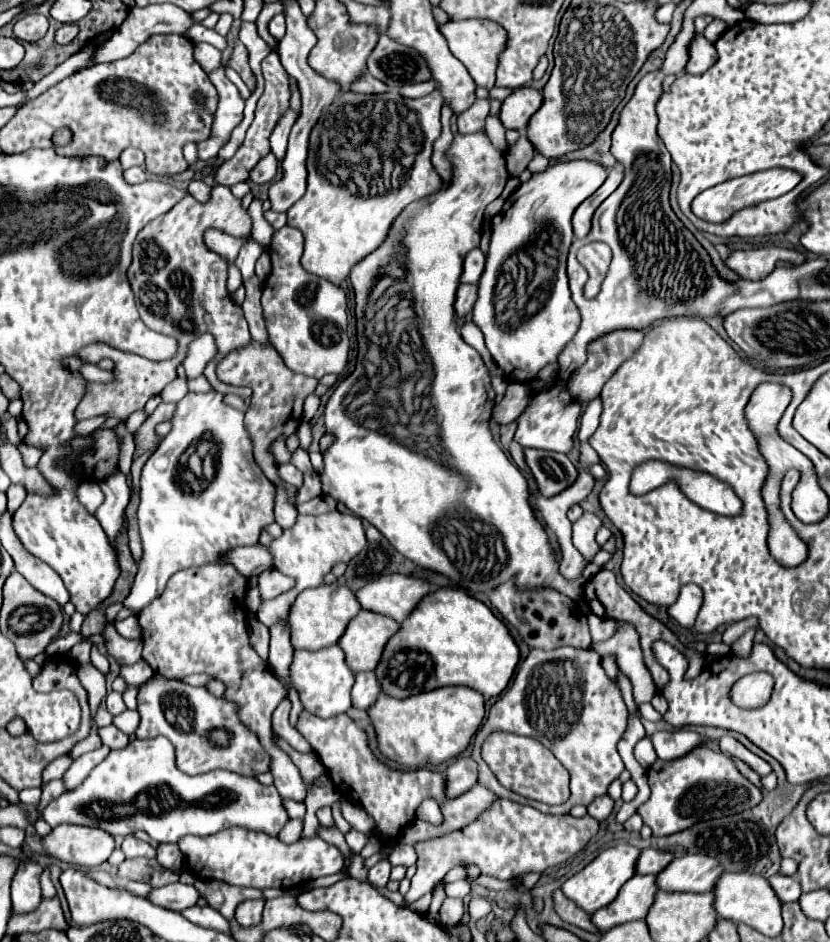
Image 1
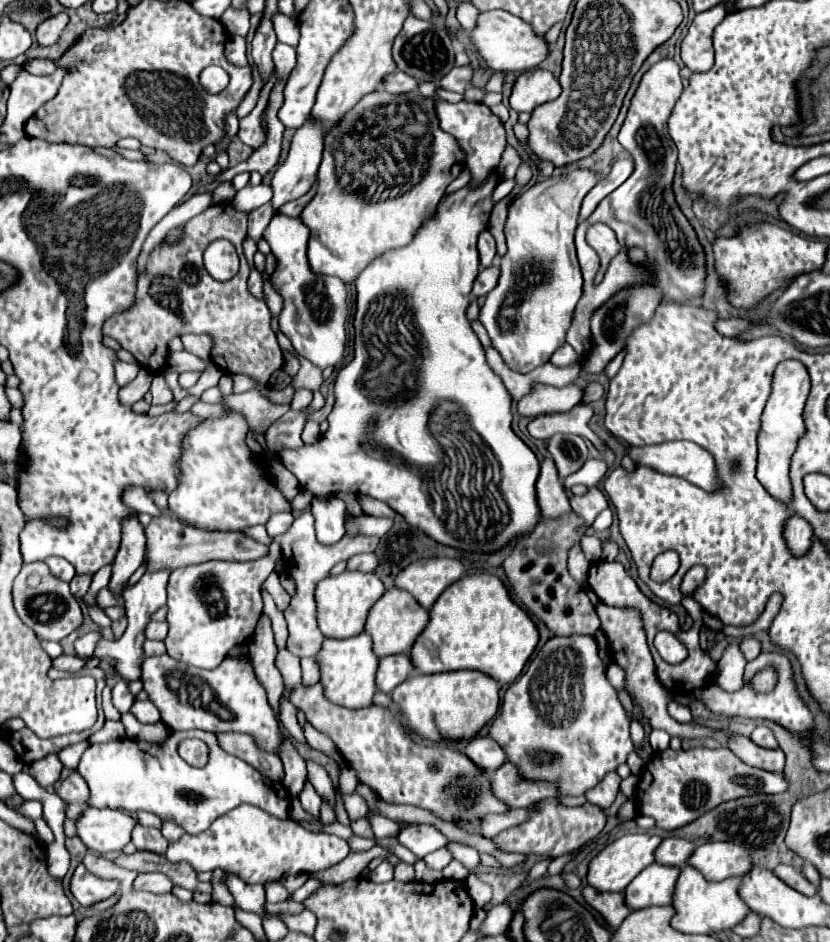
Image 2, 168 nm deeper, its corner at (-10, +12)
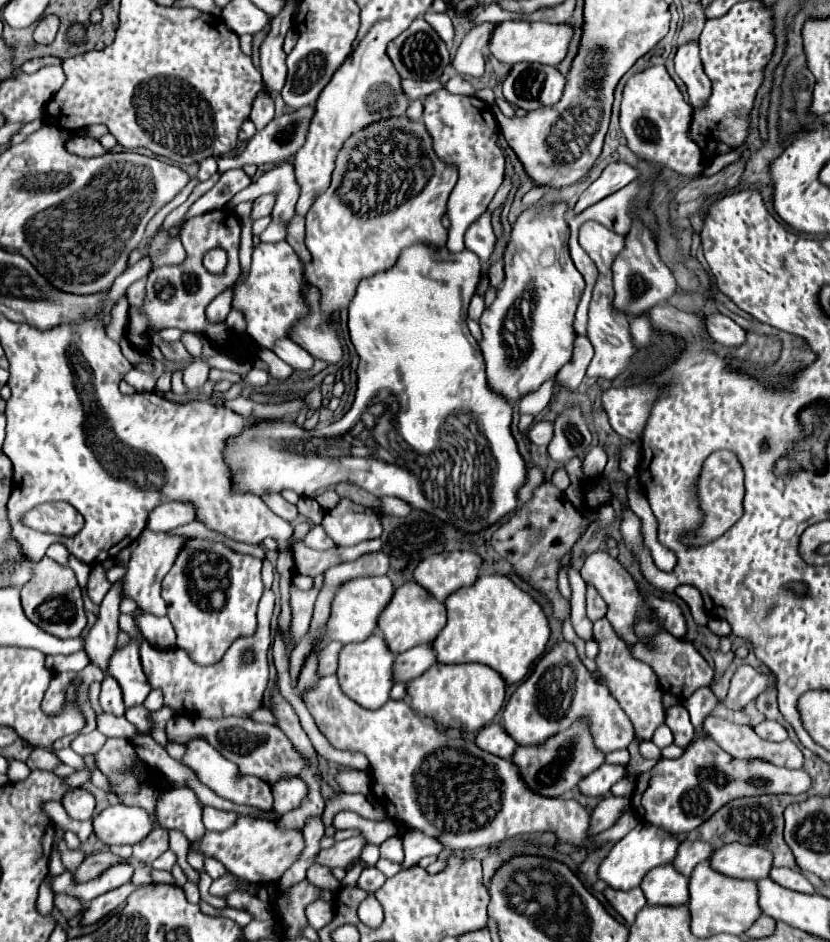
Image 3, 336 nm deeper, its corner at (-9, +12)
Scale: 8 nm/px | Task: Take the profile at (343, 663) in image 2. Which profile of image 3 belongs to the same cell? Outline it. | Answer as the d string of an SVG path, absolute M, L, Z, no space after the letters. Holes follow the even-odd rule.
M375 631L369 639L361 643L345 645L339 655L339 671L337 671L343 693L353 697L353 701L365 709L377 709L385 705L389 701L389 691L395 685L393 663L395 663L395 653L391 653L379 631Z

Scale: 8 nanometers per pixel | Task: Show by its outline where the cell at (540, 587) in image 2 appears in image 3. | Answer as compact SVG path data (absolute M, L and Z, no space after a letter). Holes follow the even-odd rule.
M545 479L539 487L533 489L533 497L515 513L511 513L491 537L493 549L501 557L505 557L515 567L515 571L531 583L533 589L547 595L553 605L553 615L559 621L563 621L571 611L569 601L565 601L557 589L559 561L563 559L563 555L571 553L571 547L577 543L583 531L585 527L581 513L571 505L563 491L559 491L549 479Z

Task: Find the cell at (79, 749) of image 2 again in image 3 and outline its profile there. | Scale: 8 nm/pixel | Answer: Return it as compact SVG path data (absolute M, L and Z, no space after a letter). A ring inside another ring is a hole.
M33 749L29 759L27 759L27 767L29 769L47 769L47 771L53 771L61 761L57 757L53 757L51 751L45 751L45 749Z

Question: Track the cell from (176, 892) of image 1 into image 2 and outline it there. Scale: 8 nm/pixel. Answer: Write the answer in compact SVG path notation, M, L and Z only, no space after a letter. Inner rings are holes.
M140 873L134 881L134 887L150 893L172 893L174 883L164 873Z

